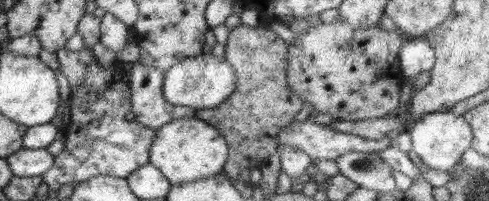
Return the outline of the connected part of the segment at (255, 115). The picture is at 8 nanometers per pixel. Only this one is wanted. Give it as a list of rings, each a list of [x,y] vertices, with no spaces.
[[[240,24],[229,31],[225,45],[225,60],[234,68],[237,77],[236,87],[226,101],[220,105],[195,110],[196,118],[215,127],[227,141],[229,152],[223,173],[226,174],[229,181],[251,183],[251,170],[259,169],[265,159],[277,151],[279,133],[293,121],[294,116],[303,108],[305,102],[291,90],[287,82],[287,55],[288,44],[264,26],[250,27]]]

